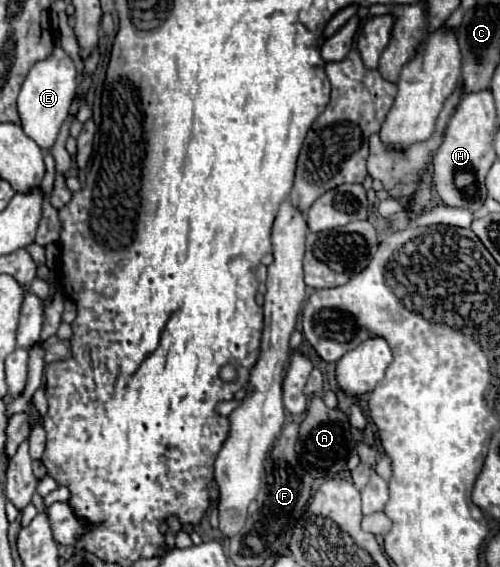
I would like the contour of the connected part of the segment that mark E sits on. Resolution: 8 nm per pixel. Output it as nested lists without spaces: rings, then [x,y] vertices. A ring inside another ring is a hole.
[[[57,38],[53,54],[49,54],[49,58],[37,62],[33,70],[29,70],[23,82],[23,88],[19,92],[19,100],[17,100],[23,132],[29,138],[33,138],[43,150],[53,146],[59,134],[59,128],[69,114],[69,106],[75,98],[75,88],[77,88],[77,68],[73,60],[69,58],[69,54],[63,50],[61,40]]]

